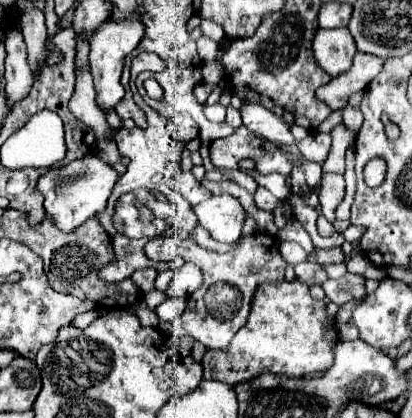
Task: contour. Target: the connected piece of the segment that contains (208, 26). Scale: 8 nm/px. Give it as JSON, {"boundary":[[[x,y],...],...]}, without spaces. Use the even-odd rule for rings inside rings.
{"boundary":[[[201,21],[201,31],[205,37],[209,37],[213,41],[221,41],[225,37],[225,31],[221,29],[221,25],[217,25],[213,21]]]}

